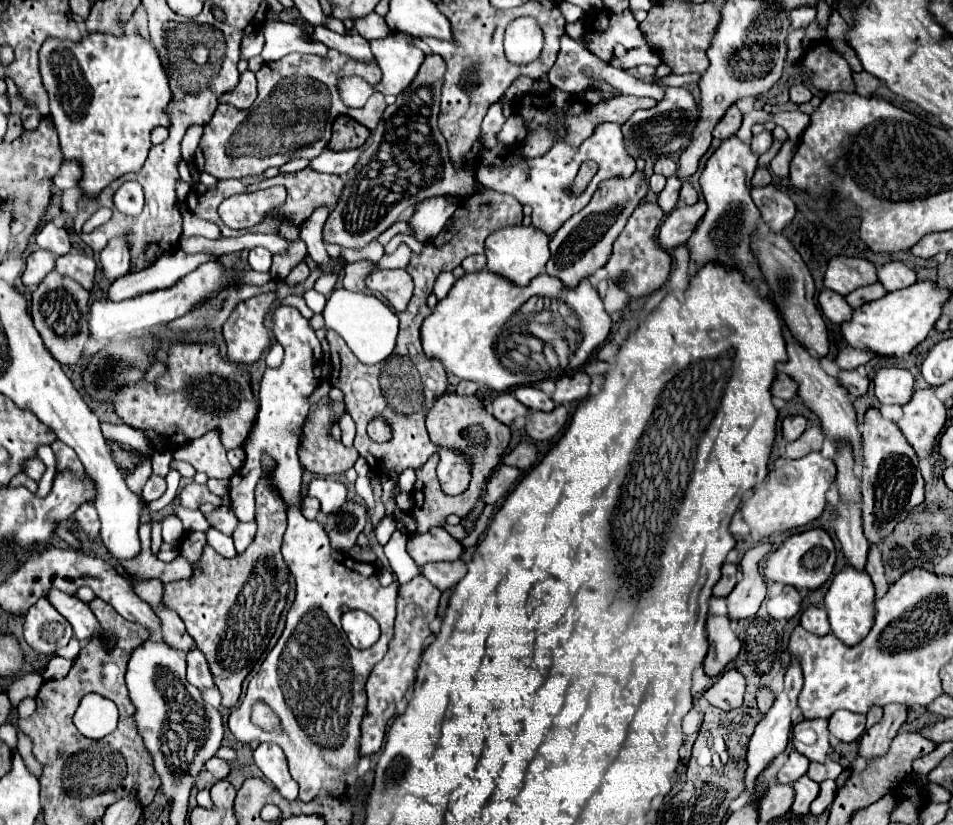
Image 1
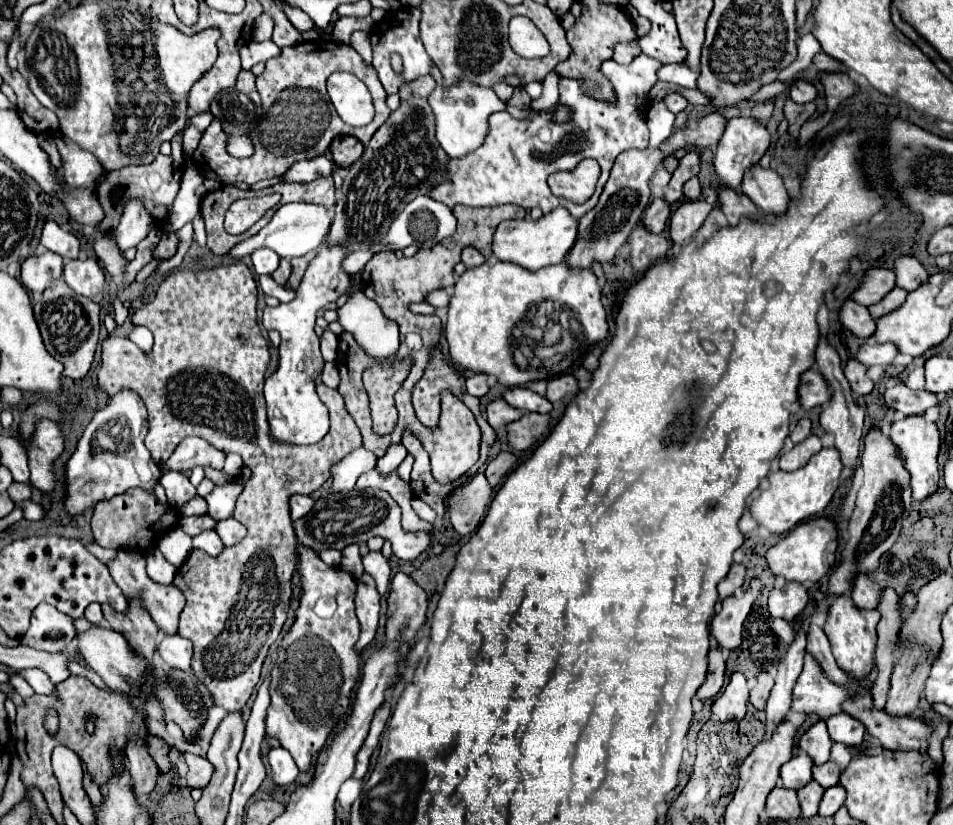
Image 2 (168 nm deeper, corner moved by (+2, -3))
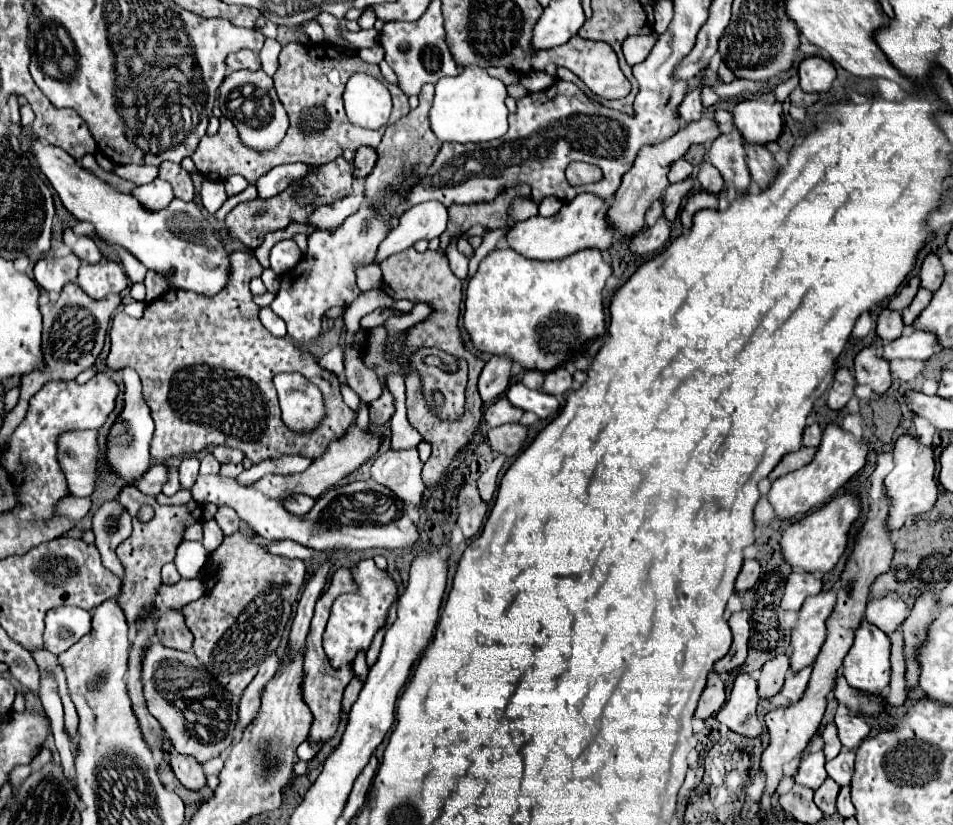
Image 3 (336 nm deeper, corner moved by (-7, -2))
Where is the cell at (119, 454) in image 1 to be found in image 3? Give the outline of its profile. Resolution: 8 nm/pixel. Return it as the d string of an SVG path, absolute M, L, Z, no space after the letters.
M125 368L125 370L121 370L121 376L123 376L123 384L125 384L125 396L123 396L125 406L107 434L105 466L109 468L111 474L115 474L127 482L135 482L151 468L151 452L149 450L151 450L155 424L153 424L149 406L141 394L143 390L141 390L141 382L139 382L137 372L131 368Z

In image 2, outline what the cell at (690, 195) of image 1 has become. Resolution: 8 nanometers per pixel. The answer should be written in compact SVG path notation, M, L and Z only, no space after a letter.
M698 177L688 179L684 185L684 197L686 199L700 199L700 195L702 195L702 185L700 185Z

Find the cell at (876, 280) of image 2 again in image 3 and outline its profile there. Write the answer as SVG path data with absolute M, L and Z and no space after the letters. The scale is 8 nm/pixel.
M909 278L907 284L889 300L889 308L893 310L903 310L905 306L909 306L909 302L913 300L913 296L917 294L917 288L919 288L919 278Z

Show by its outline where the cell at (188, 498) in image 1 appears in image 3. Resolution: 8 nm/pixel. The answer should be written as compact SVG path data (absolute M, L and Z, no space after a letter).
M193 456L183 458L183 462L179 466L179 482L181 482L183 490L191 490L193 482L197 478L197 472L199 472L199 460Z

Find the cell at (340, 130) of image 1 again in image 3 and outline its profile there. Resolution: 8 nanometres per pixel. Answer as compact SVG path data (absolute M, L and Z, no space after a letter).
M361 148L361 150L357 150L355 152L355 160L353 160L353 164L355 164L353 174L355 174L355 178L365 178L373 170L375 160L377 160L375 148Z

